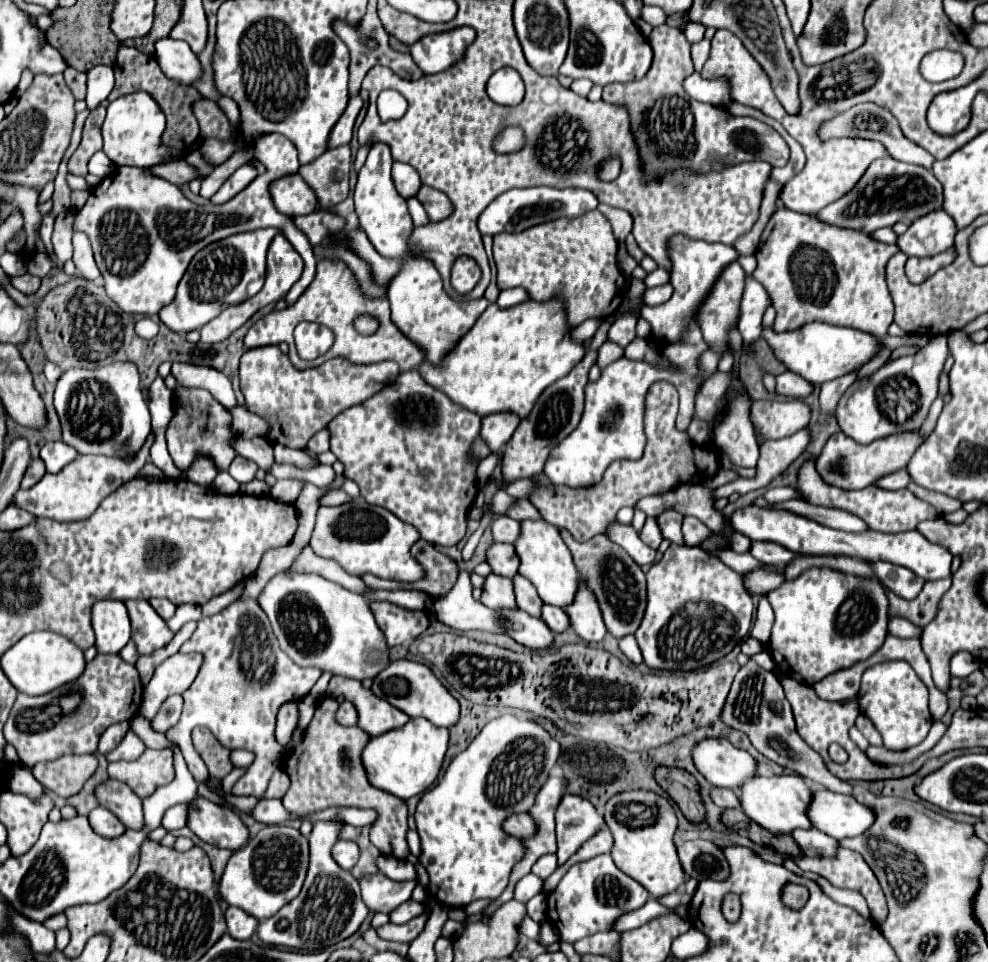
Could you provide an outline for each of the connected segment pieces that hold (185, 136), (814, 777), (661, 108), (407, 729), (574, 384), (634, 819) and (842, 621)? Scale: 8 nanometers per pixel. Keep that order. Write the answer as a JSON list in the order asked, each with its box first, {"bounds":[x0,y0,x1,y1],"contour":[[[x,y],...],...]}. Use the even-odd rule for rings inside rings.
[{"bounds":[108,45,204,149],"contour":[[[122,45],[118,49],[118,61],[115,64],[116,85],[114,85],[108,101],[114,101],[114,99],[128,95],[128,93],[134,93],[134,91],[148,91],[152,95],[152,99],[160,105],[160,109],[166,113],[166,129],[162,133],[164,145],[168,145],[172,149],[186,149],[200,137],[200,125],[198,125],[198,119],[192,111],[192,105],[204,97],[196,89],[180,87],[180,85],[172,83],[170,79],[166,79],[166,75],[162,75],[154,57],[144,55],[144,53],[132,49],[132,47],[126,47],[126,45]]]},{"bounds":[722,671,852,793],"contour":[[[762,671],[762,701],[760,701],[760,707],[758,707],[758,719],[722,719],[726,725],[734,727],[734,729],[740,729],[744,731],[752,745],[762,753],[766,755],[768,759],[776,761],[778,765],[782,767],[788,767],[796,773],[800,773],[804,779],[810,779],[810,781],[816,781],[820,785],[824,785],[826,789],[834,791],[834,793],[852,793],[852,787],[846,785],[846,781],[840,781],[838,777],[834,777],[822,763],[820,755],[816,755],[816,751],[812,751],[802,739],[800,735],[796,733],[794,729],[794,717],[792,717],[792,709],[790,709],[790,703],[784,695],[784,689],[778,681],[778,677],[770,671]]]},{"bounds":[602,25,790,181],"contour":[[[670,25],[654,27],[648,41],[654,49],[654,61],[646,77],[636,83],[610,83],[604,87],[602,95],[604,101],[618,103],[628,111],[644,179],[654,181],[664,177],[664,171],[676,169],[690,169],[696,173],[720,171],[732,163],[738,165],[756,159],[768,161],[774,167],[784,167],[788,163],[790,149],[770,125],[754,117],[736,117],[726,107],[704,105],[688,97],[682,83],[694,73],[694,63],[690,43],[680,29]],[[704,139],[706,145],[700,143]],[[726,139],[734,139],[734,147],[726,145]]]},{"bounds":[364,719,448,799],"contour":[[[410,719],[400,729],[372,737],[364,749],[364,767],[368,771],[370,783],[400,799],[410,799],[424,793],[440,775],[448,751],[448,739],[448,729],[432,727],[432,723],[428,723],[426,719]]]},{"bounds":[502,351,598,489],"contour":[[[586,351],[584,359],[564,379],[556,381],[556,385],[548,387],[548,391],[544,391],[544,395],[540,395],[536,407],[532,409],[532,415],[528,415],[528,419],[520,421],[514,435],[510,437],[510,441],[504,447],[502,489],[520,477],[538,475],[544,469],[550,449],[576,429],[582,409],[584,409],[584,387],[588,383],[588,371],[596,363],[596,357],[598,357],[598,351]]]},{"bounds":[606,791,686,899],"contour":[[[628,791],[614,795],[606,803],[606,823],[614,835],[614,847],[610,853],[614,863],[638,881],[654,899],[674,893],[686,883],[686,873],[674,845],[678,819],[668,799],[650,791]]]},{"bounds":[766,569,888,683],"contour":[[[810,569],[794,581],[784,581],[778,589],[766,593],[774,609],[774,625],[768,649],[782,675],[794,677],[800,683],[816,683],[824,675],[850,667],[852,663],[870,657],[884,643],[888,627],[888,599],[876,579],[860,579],[830,569]]]}]

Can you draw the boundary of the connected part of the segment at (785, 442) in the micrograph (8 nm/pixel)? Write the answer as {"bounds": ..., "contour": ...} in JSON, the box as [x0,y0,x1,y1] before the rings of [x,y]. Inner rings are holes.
{"bounds":[716,429,808,497],"contour":[[[802,429],[790,437],[778,439],[778,441],[764,441],[760,445],[760,459],[756,465],[758,475],[754,479],[736,479],[734,483],[728,483],[716,491],[716,497],[730,497],[734,491],[740,495],[760,489],[768,485],[776,475],[780,475],[808,445],[808,433]]]}

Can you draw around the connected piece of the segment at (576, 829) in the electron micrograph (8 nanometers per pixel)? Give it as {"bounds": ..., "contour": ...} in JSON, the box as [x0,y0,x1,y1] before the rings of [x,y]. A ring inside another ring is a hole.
{"bounds":[556,793,604,865],"contour":[[[566,793],[556,811],[556,841],[558,865],[566,863],[588,839],[604,827],[604,817],[588,799]]]}

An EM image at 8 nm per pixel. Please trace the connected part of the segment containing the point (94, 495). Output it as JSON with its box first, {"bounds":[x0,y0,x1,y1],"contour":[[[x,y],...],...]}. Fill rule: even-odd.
{"bounds":[16,431,154,521],"contour":[[[151,431],[145,444],[138,452],[134,461],[122,461],[118,457],[104,457],[104,455],[78,455],[74,463],[66,465],[60,473],[46,473],[32,489],[18,491],[16,493],[16,507],[32,513],[34,517],[46,517],[54,521],[80,521],[88,519],[102,499],[116,491],[126,481],[134,479],[138,471],[150,461],[150,447],[154,441],[154,433]]]}

